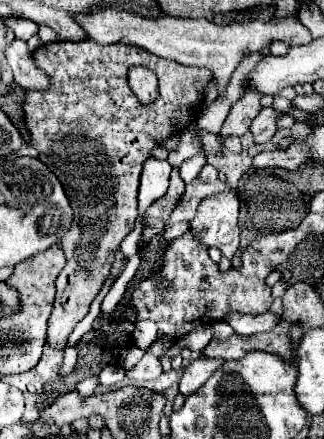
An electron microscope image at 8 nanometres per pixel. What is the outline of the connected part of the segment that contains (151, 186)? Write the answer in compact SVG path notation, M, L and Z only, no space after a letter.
M148 158L144 162L144 170L140 176L140 190L138 190L138 212L144 214L158 198L162 198L168 190L172 166L166 160Z

